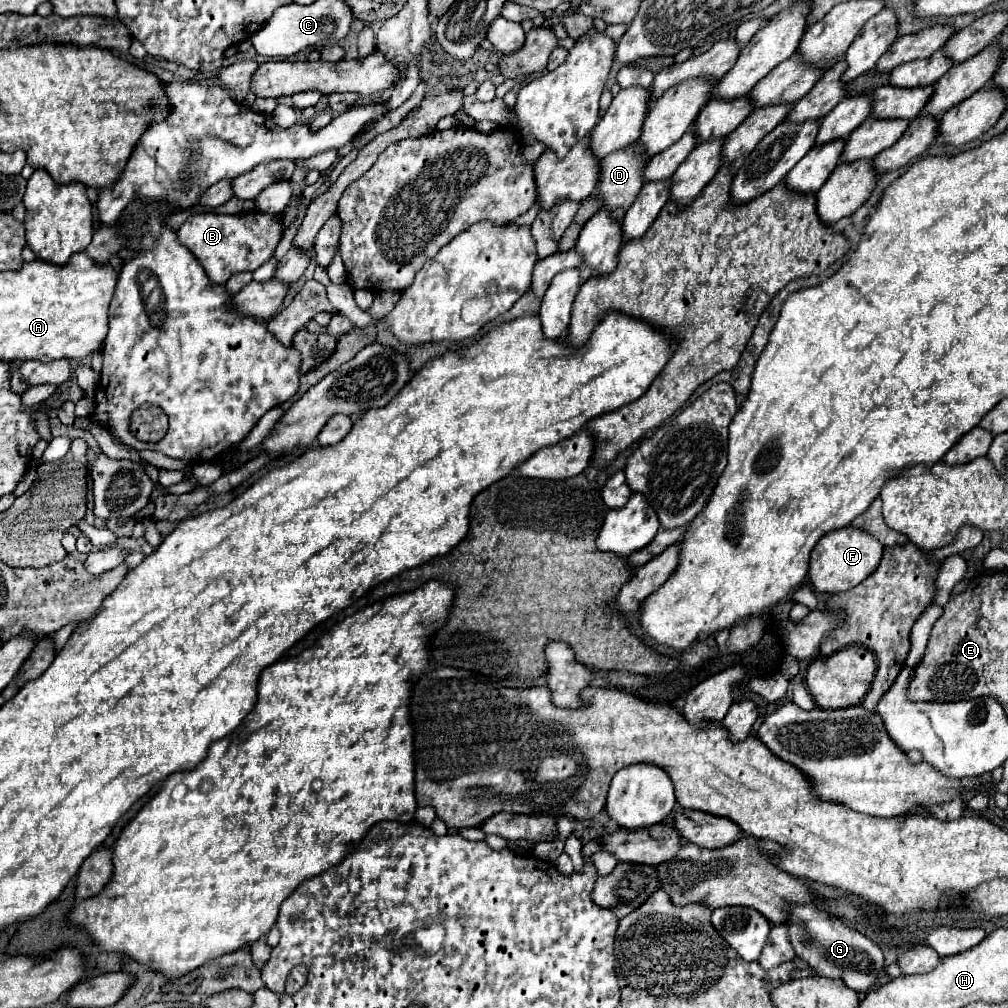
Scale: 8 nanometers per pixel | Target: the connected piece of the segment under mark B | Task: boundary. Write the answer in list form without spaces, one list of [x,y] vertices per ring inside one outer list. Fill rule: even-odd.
[[[251,211],[245,215],[221,215],[221,213],[193,213],[177,231],[179,243],[185,245],[203,265],[209,281],[215,285],[225,285],[227,279],[241,271],[255,271],[265,261],[271,259],[279,239],[283,233],[283,225],[277,217]]]

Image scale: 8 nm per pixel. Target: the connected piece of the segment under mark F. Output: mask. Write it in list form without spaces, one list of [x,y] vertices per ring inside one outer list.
[[[845,527],[831,531],[819,539],[815,549],[811,551],[811,567],[809,567],[809,579],[815,591],[819,593],[841,593],[849,591],[851,587],[859,585],[865,581],[875,569],[877,563],[881,561],[883,555],[883,545],[873,539],[873,535],[855,529],[855,527]]]

